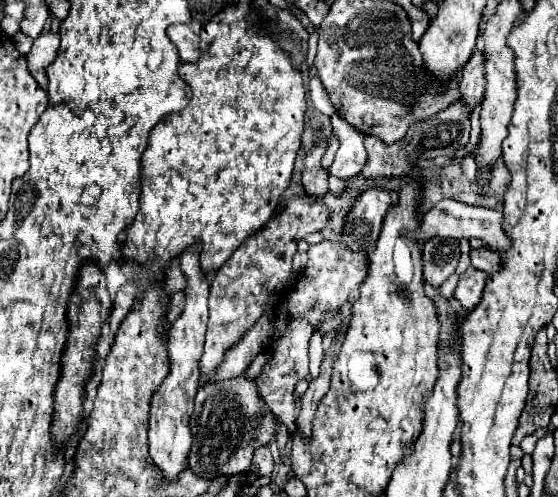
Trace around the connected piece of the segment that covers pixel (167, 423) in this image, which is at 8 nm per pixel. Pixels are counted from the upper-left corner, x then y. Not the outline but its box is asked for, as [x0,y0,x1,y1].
[150,247,210,479]

